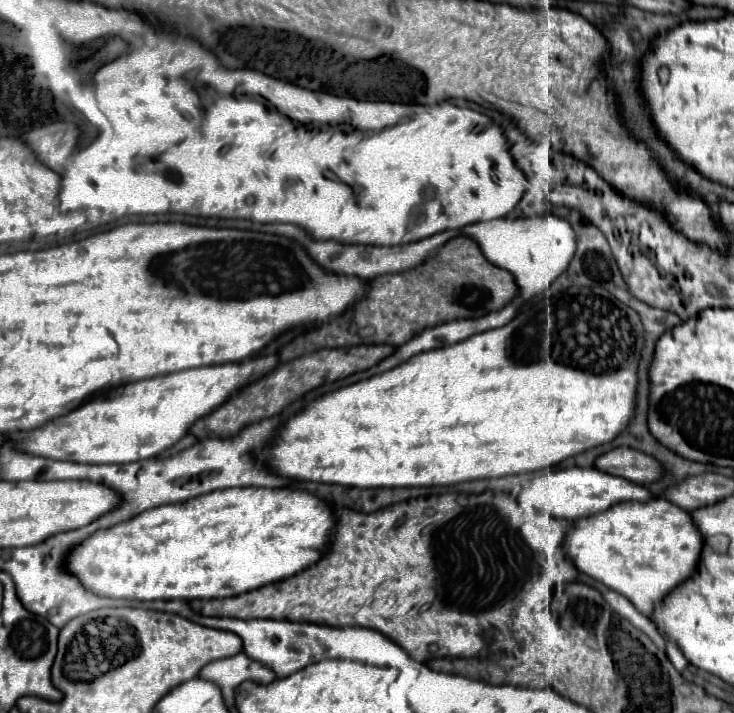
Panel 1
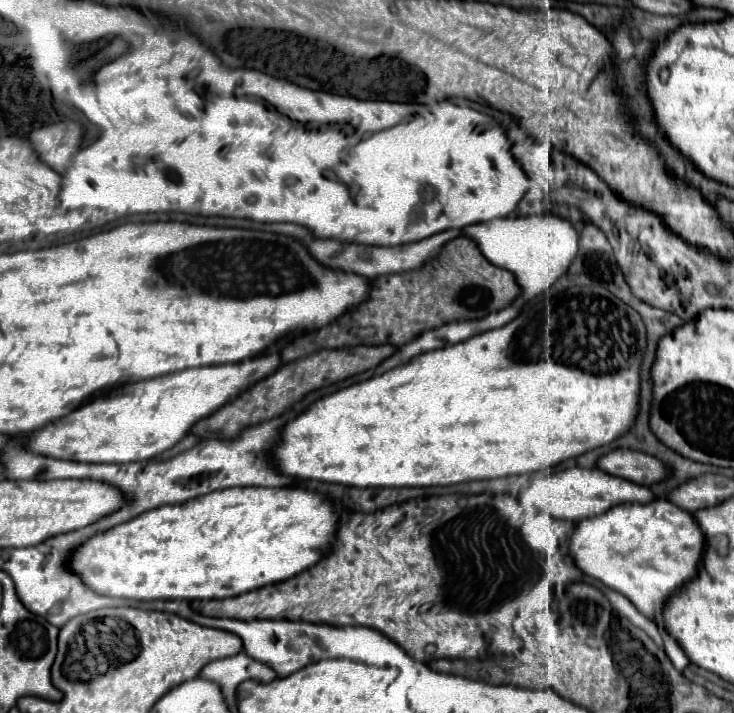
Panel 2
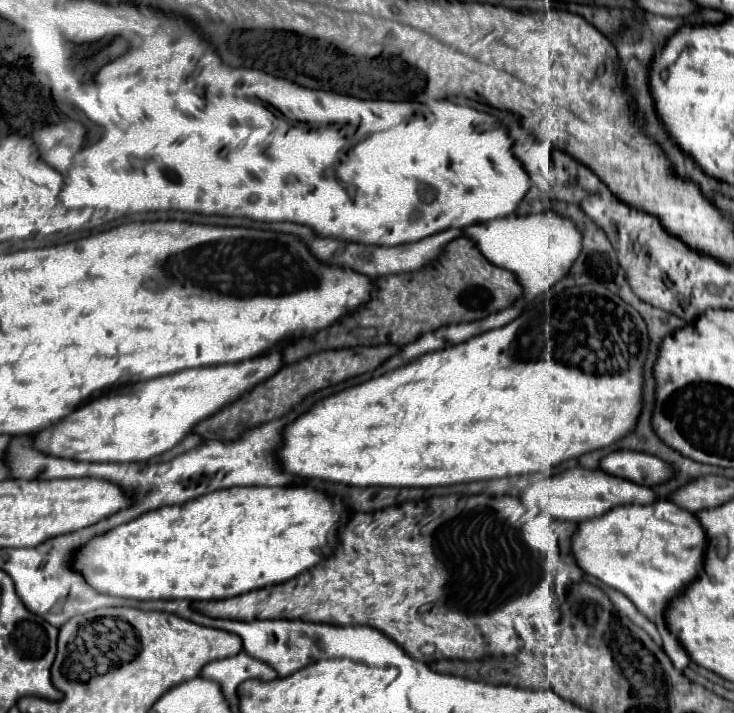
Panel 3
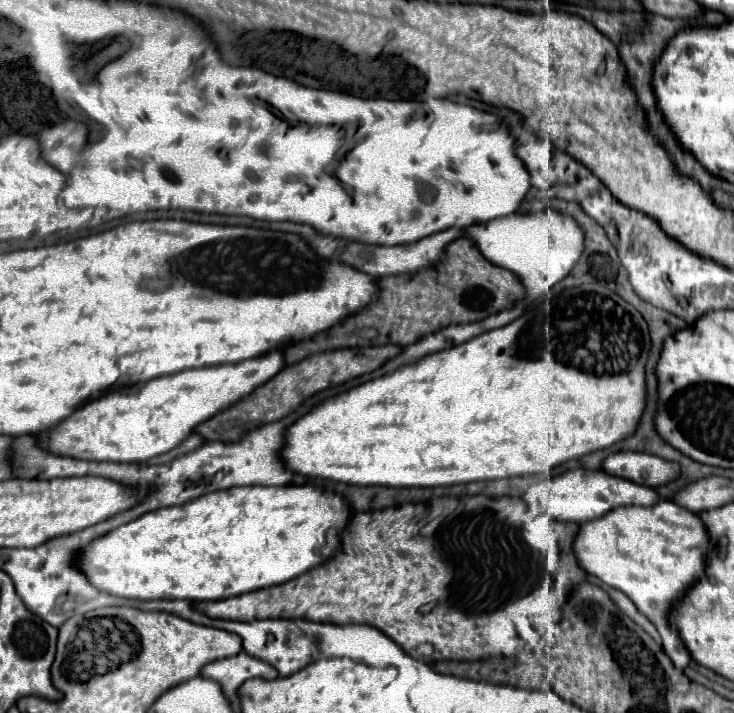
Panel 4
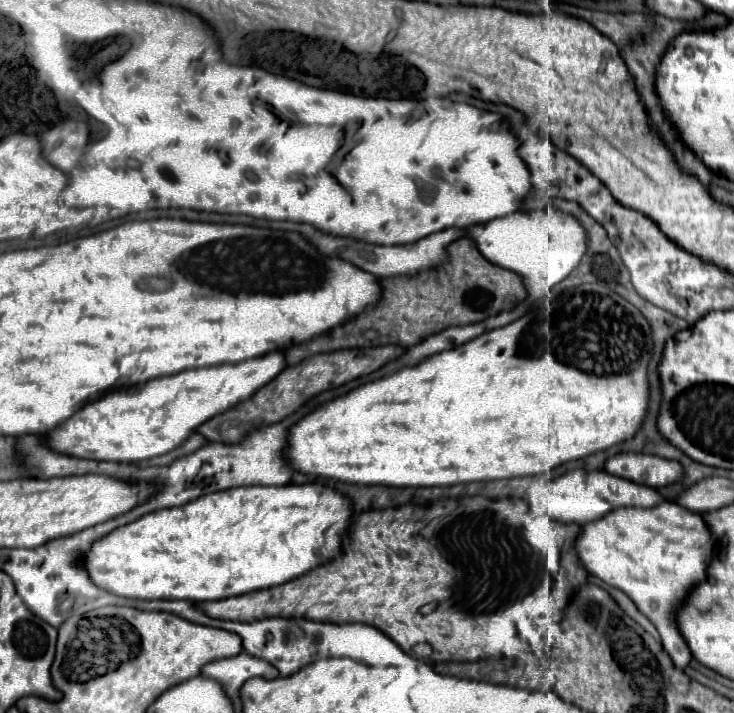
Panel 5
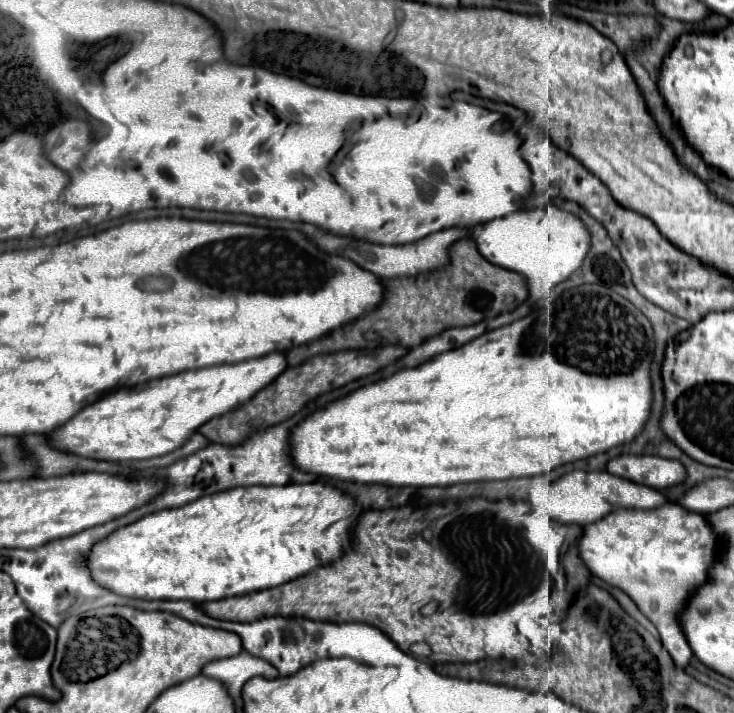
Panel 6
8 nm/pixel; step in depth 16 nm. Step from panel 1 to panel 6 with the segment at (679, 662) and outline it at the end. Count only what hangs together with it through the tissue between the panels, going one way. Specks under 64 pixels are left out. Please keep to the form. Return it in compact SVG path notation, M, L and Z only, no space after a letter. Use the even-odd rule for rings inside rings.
M674 502L652 510L624 508L610 512L604 520L586 524L578 540L578 552L586 568L634 600L640 612L658 628L662 644L678 668L686 668L692 658L678 624L678 612L692 590L706 580L716 546L716 536L704 516Z

